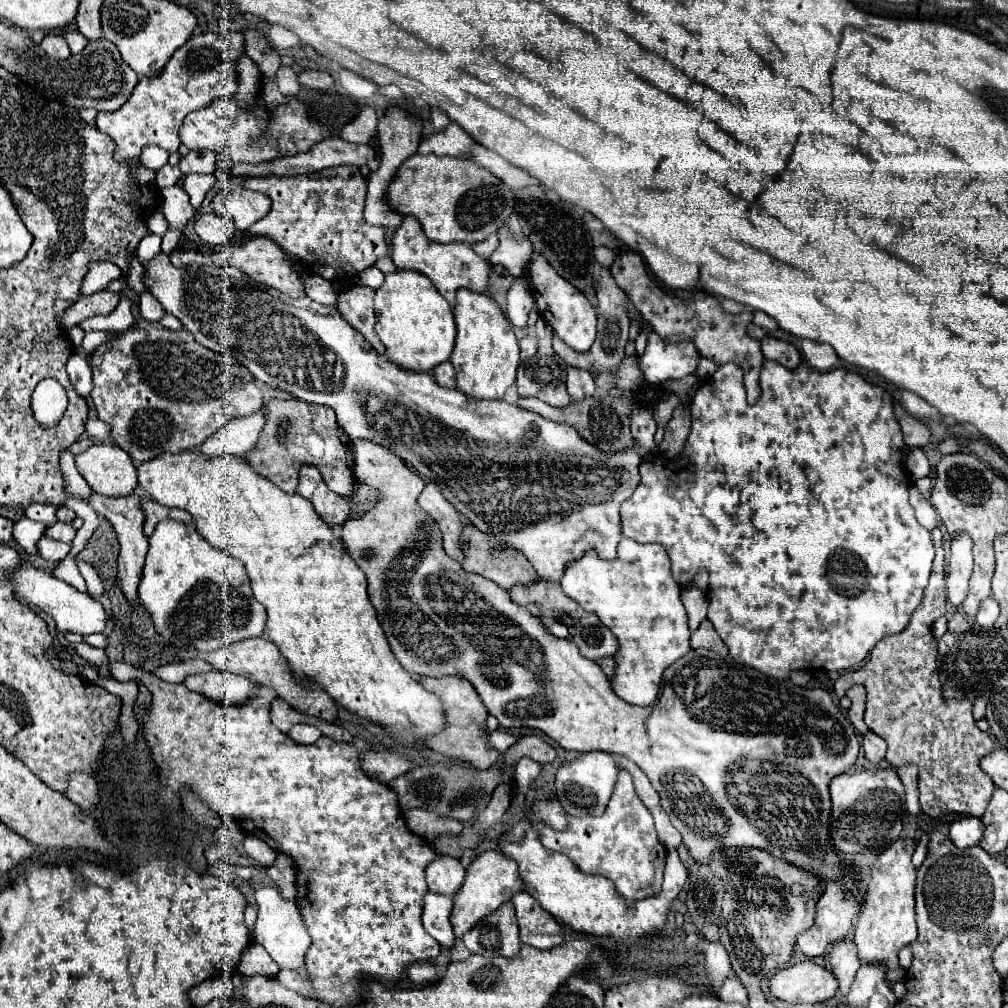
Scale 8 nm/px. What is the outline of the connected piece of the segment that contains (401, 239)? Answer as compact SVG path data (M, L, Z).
M405 216L401 226L393 232L391 240L391 258L397 268L405 270L417 270L431 278L439 294L453 306L455 304L455 292L457 288L469 288L473 292L485 292L487 280L489 280L489 262L483 260L473 252L469 244L453 242L453 244L433 244L425 232L421 232L421 224L417 224L417 218Z

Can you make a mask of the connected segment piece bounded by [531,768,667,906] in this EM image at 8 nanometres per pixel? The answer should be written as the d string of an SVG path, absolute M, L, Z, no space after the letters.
M619 768L615 792L609 800L609 808L605 808L601 816L575 818L567 814L565 830L555 830L547 824L541 824L533 812L531 820L537 824L541 844L547 850L571 856L571 862L585 874L597 874L613 880L627 906L633 906L637 900L657 896L661 892L667 848L659 842L653 816L637 796L633 788L633 776L629 776L625 768Z

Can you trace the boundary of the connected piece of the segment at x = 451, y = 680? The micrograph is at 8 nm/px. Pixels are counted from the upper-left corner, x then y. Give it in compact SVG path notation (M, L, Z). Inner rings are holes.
M419 676L417 680L425 690L439 696L439 700L443 704L445 728L441 730L441 734L427 738L429 748L433 748L435 752L441 752L449 758L459 758L459 760L471 762L479 770L487 770L489 766L493 766L499 760L499 752L493 750L487 742L487 736L485 736L487 734L487 730L485 730L487 728L485 726L487 708L483 706L483 702L481 702L477 690L473 688L473 684L469 684L461 676L441 676L441 678Z

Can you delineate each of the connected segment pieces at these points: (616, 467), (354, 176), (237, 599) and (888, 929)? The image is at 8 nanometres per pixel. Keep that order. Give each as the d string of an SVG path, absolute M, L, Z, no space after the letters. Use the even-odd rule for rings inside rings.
M161 252L147 264L145 286L161 302L165 312L177 316L205 348L231 354L263 384L291 392L303 402L331 406L337 414L337 424L351 440L367 438L385 444L415 468L419 476L435 482L443 496L467 516L477 530L519 550L533 564L541 580L559 582L565 574L565 566L581 558L589 548L597 550L605 560L615 560L621 540L619 506L637 488L639 464L647 454L657 452L653 442L657 422L651 404L633 404L631 408L631 416L635 416L631 418L631 434L639 448L609 456L587 444L573 426L555 424L535 412L501 400L473 400L459 390L441 388L437 380L433 380L433 374L403 370L387 360L387 356L377 354L335 308L321 306L307 296L289 298L273 288L255 284L237 268L203 264L175 268L167 260L167 254Z
M335 166L325 168L311 174L299 174L299 176L267 176L267 178L247 178L245 188L259 190L267 194L273 204L265 218L255 222L245 234L247 236L265 236L271 238L277 246L281 246L287 254L303 260L309 264L309 268L323 276L325 280L345 280L353 278L371 264L375 264L379 258L389 254L387 246L387 234L381 226L365 224L363 208L365 208L365 196L367 196L367 180L361 176L359 168L355 166Z
M171 518L157 524L157 530L149 536L149 552L141 574L139 600L149 610L155 628L165 638L165 642L203 652L211 652L245 638L261 636L267 622L265 608L255 600L243 564L233 556L225 554L223 550L205 542L197 534L193 524L183 524Z
M899 838L885 852L881 852L881 856L871 868L871 880L867 884L865 904L855 924L855 944L859 950L861 962L885 964L889 968L887 972L889 984L905 976L905 970L897 962L897 954L901 948L909 946L917 938L915 904L913 904L917 868L911 862L915 848L917 848L915 838Z

